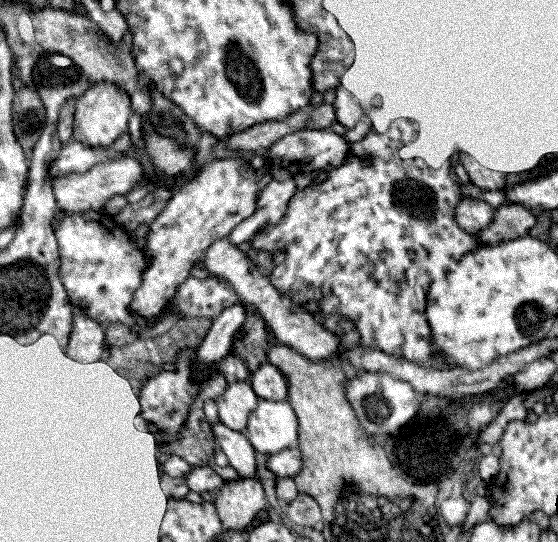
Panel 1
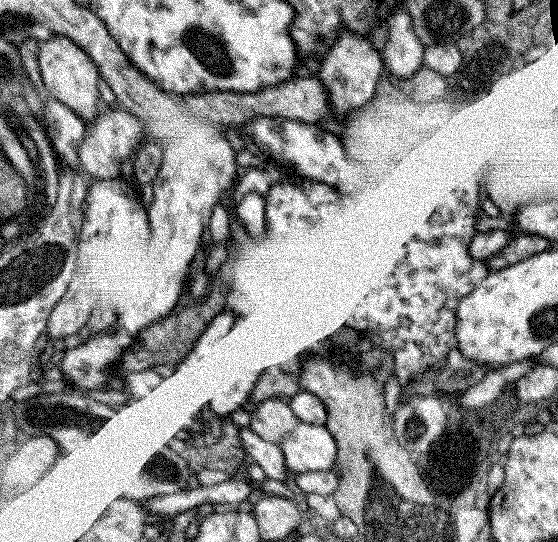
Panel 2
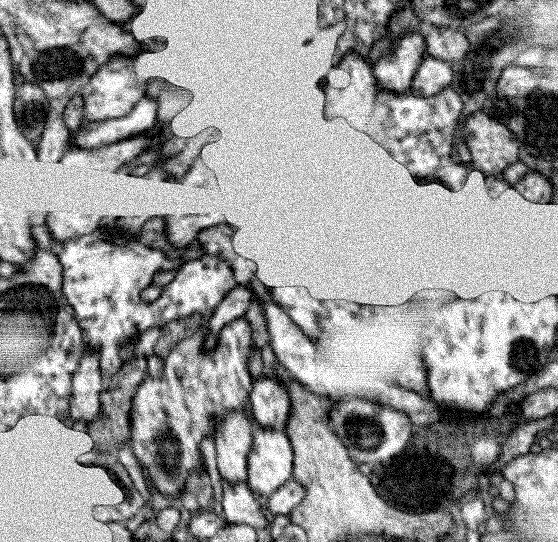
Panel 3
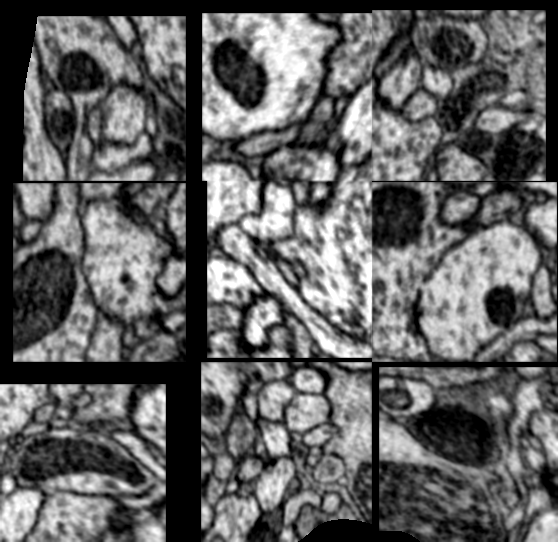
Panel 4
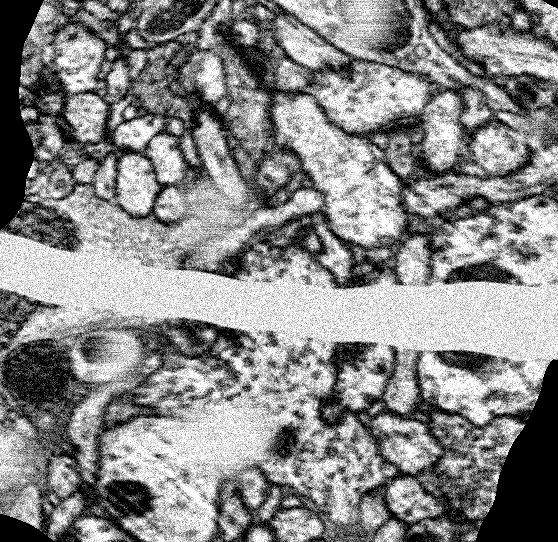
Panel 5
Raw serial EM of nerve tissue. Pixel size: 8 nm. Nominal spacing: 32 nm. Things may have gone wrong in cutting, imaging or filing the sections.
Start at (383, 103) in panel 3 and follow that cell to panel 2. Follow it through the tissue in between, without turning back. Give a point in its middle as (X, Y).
(401, 288)

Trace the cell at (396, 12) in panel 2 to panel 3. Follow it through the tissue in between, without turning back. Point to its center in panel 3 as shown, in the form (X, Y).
(397, 68)

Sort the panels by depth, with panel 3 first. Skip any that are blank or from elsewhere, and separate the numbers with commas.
3, 4, 1, 5, 2

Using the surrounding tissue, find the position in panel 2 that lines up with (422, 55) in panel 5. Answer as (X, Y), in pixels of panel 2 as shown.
(65, 220)

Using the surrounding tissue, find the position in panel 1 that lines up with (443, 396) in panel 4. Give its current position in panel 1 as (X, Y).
(424, 405)

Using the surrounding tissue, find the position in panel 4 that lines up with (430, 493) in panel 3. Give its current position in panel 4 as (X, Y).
(469, 444)

